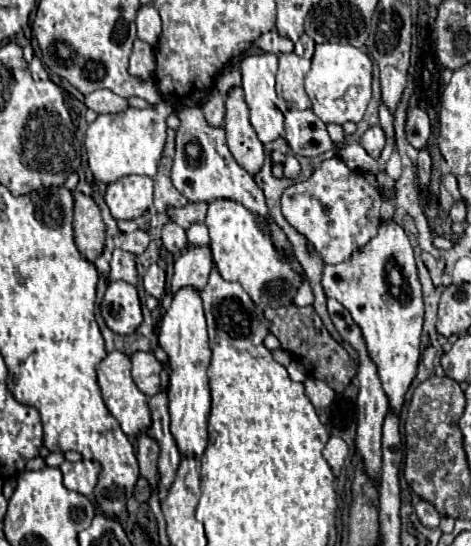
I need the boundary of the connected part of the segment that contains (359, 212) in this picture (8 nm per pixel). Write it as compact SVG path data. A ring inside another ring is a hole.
M338 157L324 161L308 181L302 183L294 183L292 187L288 187L282 195L282 213L286 217L286 221L296 227L312 245L314 249L322 255L324 263L340 263L344 259L348 259L348 255L352 251L356 251L356 247L364 247L364 243L368 243L368 239L376 237L376 227L380 223L380 207L382 207L382 197L378 193L378 189L374 185L370 185L358 171L352 171L344 165L344 161L340 161Z

